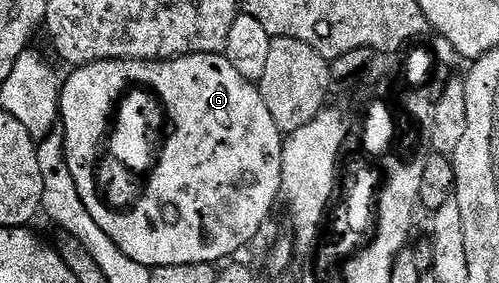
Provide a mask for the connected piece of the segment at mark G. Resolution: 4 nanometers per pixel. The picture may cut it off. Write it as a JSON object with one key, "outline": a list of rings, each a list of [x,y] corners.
{"outline":[[[189,54],[183,58],[176,58],[168,62],[134,62],[131,66],[122,66],[126,70],[126,82],[154,82],[158,90],[162,90],[162,98],[170,102],[170,118],[174,118],[174,138],[170,138],[170,146],[166,146],[166,154],[162,154],[162,166],[158,166],[158,174],[154,174],[154,182],[150,182],[150,198],[138,206],[138,214],[110,214],[106,206],[98,206],[98,193],[96,192],[95,170],[91,166],[74,166],[72,176],[75,177],[76,188],[83,198],[83,202],[92,219],[96,220],[100,228],[112,238],[113,243],[121,252],[131,260],[148,267],[167,266],[168,264],[222,264],[233,259],[237,250],[242,250],[262,230],[266,217],[274,210],[274,201],[279,201],[282,193],[282,143],[284,135],[282,130],[272,120],[272,112],[268,112],[268,104],[260,96],[257,85],[249,82],[222,54]]]}

